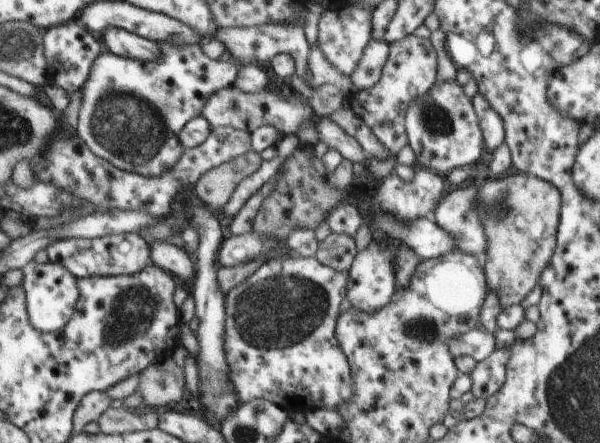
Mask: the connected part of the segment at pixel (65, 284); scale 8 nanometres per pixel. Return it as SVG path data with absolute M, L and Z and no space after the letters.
M33 260L23 268L26 307L30 323L38 331L47 334L59 334L69 324L76 309L80 293L78 293L78 279L68 268L58 263L35 263Z

